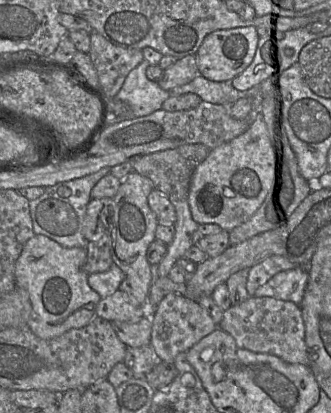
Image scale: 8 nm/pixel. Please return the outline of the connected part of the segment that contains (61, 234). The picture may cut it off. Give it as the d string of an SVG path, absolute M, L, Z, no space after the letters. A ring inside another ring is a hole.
M104 167L87 176L45 187L45 192L40 197L29 200L34 233L47 236L66 248L81 247L86 249L88 240L83 235L83 222L91 200L91 190L108 173L110 173L110 167ZM61 186L71 190L69 197L61 197L58 194L58 188Z

